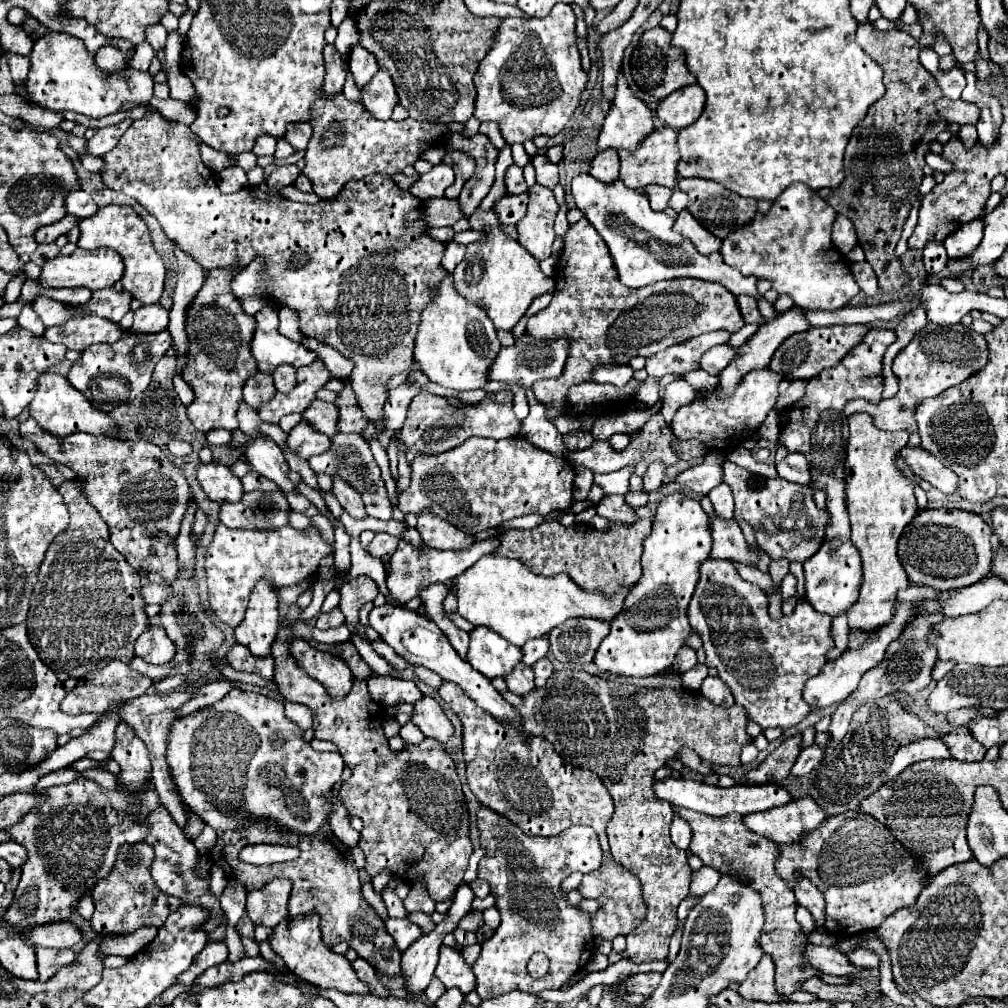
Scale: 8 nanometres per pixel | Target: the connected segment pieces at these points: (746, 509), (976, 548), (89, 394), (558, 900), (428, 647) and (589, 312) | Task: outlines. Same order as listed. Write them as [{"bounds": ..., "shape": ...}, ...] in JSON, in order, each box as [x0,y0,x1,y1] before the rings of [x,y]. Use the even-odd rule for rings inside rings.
[{"bounds":[724,460,828,560],"shape":[[[726,460],[724,462],[724,482],[734,492],[734,520],[746,520],[754,528],[756,544],[772,558],[786,560],[808,560],[818,548],[820,538],[824,538],[824,526],[828,524],[826,510],[818,510],[812,500],[812,490],[808,486],[792,484],[780,478],[764,478],[752,474],[750,470]]]},{"bounds":[898,508,992,592],"shape":[[[934,508],[932,518],[922,514],[920,522],[904,528],[898,542],[898,558],[912,584],[926,584],[940,592],[966,588],[990,574],[992,528],[978,514],[958,508]]]},{"bounds":[68,330,172,404],"shape":[[[168,330],[156,334],[144,334],[144,336],[124,334],[124,338],[120,342],[114,342],[112,346],[94,344],[90,350],[86,348],[82,352],[82,358],[78,362],[74,362],[68,374],[68,382],[76,390],[80,390],[92,404],[132,402],[150,384],[152,370],[156,362],[166,354],[170,344],[172,344],[172,336],[168,334]]]},{"bounds":[472,806,602,1000],"shape":[[[480,806],[476,810],[476,826],[480,830],[480,848],[486,852],[478,864],[478,878],[490,884],[492,896],[496,898],[496,908],[500,912],[500,926],[494,934],[482,942],[482,952],[472,966],[476,976],[476,992],[482,1000],[492,1000],[496,996],[508,994],[512,990],[522,990],[530,994],[540,994],[544,990],[560,990],[578,970],[594,954],[594,934],[592,934],[592,918],[588,912],[578,906],[570,906],[566,892],[560,888],[562,880],[566,880],[572,872],[590,874],[600,868],[602,848],[598,836],[588,826],[572,826],[558,836],[528,836],[516,824],[512,824],[506,816],[494,812],[492,808]],[[534,952],[544,952],[550,960],[550,970],[544,978],[532,978],[526,970],[526,964]]]},{"bounds":[370,604,518,720],"shape":[[[390,604],[372,608],[370,612],[370,626],[380,634],[380,638],[390,644],[398,656],[402,656],[408,664],[412,666],[424,666],[430,668],[434,672],[438,672],[444,680],[456,682],[464,688],[464,692],[488,714],[492,714],[494,718],[508,718],[508,720],[518,720],[514,706],[510,706],[500,694],[498,690],[490,684],[490,680],[486,676],[482,676],[480,672],[476,672],[468,660],[462,660],[458,656],[458,652],[452,648],[452,644],[448,644],[448,638],[440,632],[440,628],[436,628],[436,624],[432,624],[432,620],[428,620],[426,616],[420,616],[412,610],[406,608],[396,608]]]},{"bounds":[528,218,744,416],"shape":[[[586,218],[572,224],[568,234],[564,236],[564,250],[558,258],[554,280],[556,280],[558,290],[552,302],[528,320],[528,334],[536,338],[546,338],[546,340],[564,338],[564,336],[568,338],[570,346],[568,346],[568,360],[566,360],[564,372],[558,378],[538,380],[536,384],[532,384],[532,392],[536,400],[540,400],[546,408],[556,410],[560,414],[576,416],[576,408],[570,406],[562,398],[568,396],[568,390],[572,386],[582,384],[582,382],[594,382],[592,372],[596,366],[628,364],[634,356],[648,358],[672,344],[690,340],[704,332],[712,332],[720,328],[728,328],[730,332],[736,332],[744,326],[740,310],[736,308],[734,294],[728,292],[722,284],[704,282],[696,278],[676,278],[676,280],[666,280],[666,282],[650,284],[650,286],[636,288],[636,290],[620,284],[620,280],[616,278],[616,266],[612,262],[608,246],[604,244],[604,240],[600,240],[598,232],[592,228],[592,224],[588,224]]]}]

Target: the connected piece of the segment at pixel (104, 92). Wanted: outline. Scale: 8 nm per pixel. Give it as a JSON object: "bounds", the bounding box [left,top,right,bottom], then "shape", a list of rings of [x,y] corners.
{"bounds":[22,32,154,118],"shape":[[[48,32],[34,42],[30,52],[30,70],[22,82],[22,90],[30,102],[54,112],[72,110],[88,118],[104,118],[114,112],[122,112],[124,104],[132,104],[134,108],[146,106],[154,96],[152,86],[152,76],[132,66],[104,72],[98,68],[82,40],[63,32]]]}

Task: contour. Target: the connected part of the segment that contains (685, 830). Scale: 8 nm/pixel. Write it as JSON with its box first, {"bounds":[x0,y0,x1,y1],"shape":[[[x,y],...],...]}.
{"bounds":[672,814,692,850],"shape":[[[674,814],[674,820],[672,820],[672,842],[682,848],[682,850],[688,850],[690,846],[690,838],[692,838],[692,830],[690,830],[690,824],[684,822],[684,818],[680,818],[678,814]]]}

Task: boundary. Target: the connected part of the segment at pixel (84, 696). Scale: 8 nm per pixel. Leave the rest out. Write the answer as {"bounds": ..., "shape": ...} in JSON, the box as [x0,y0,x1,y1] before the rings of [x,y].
{"bounds":[60,660,152,716],"shape":[[[112,660],[104,668],[90,672],[84,678],[80,678],[76,688],[64,696],[60,708],[70,716],[78,716],[78,714],[84,714],[84,712],[104,712],[104,708],[108,708],[108,704],[112,700],[118,700],[118,698],[130,700],[130,698],[142,696],[150,688],[150,684],[152,684],[150,678],[146,678],[140,672],[132,670],[128,664]]]}

